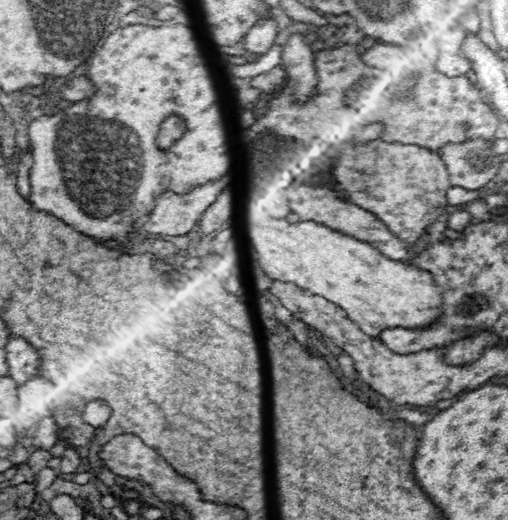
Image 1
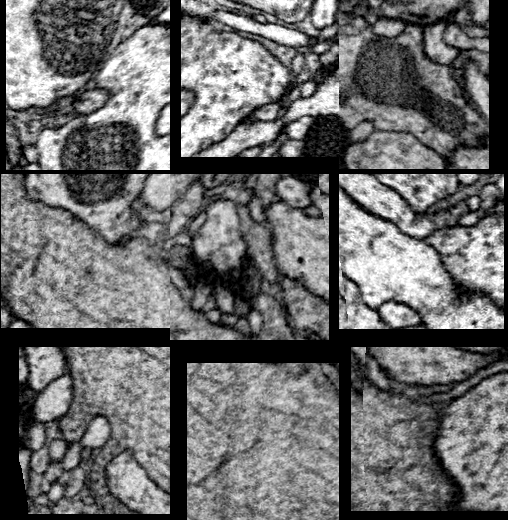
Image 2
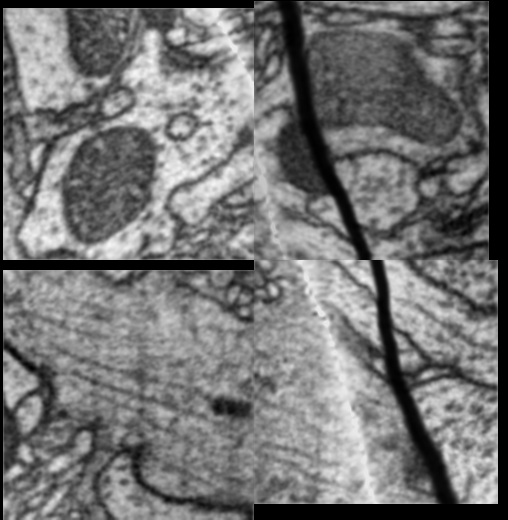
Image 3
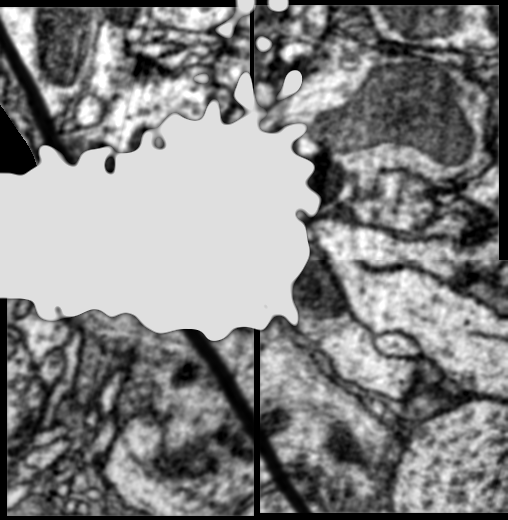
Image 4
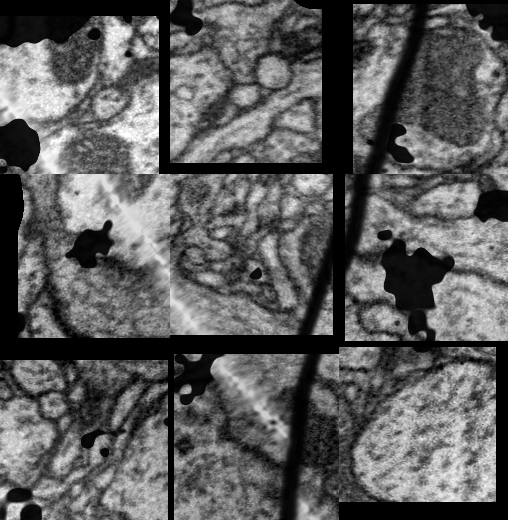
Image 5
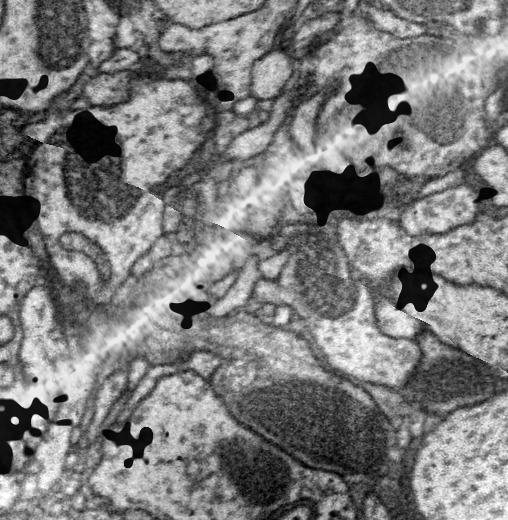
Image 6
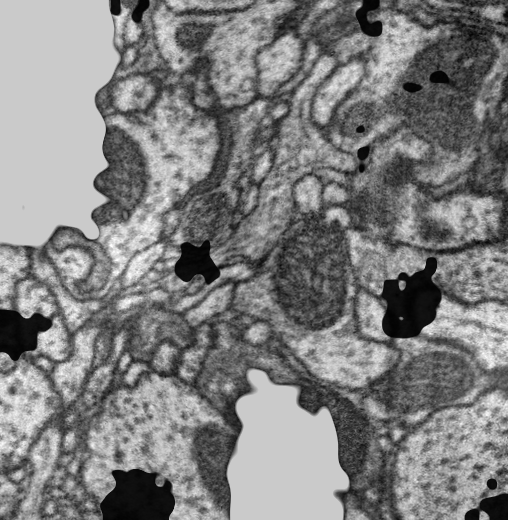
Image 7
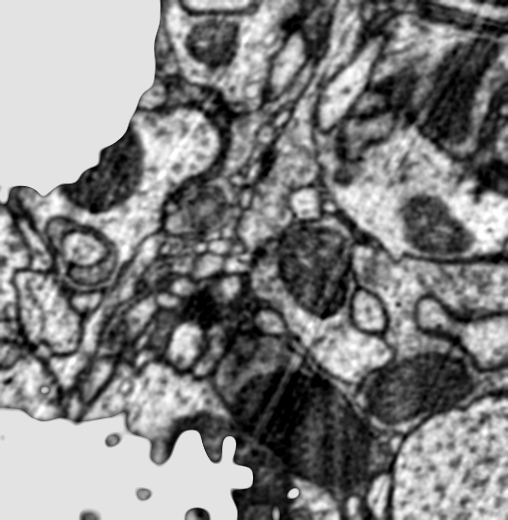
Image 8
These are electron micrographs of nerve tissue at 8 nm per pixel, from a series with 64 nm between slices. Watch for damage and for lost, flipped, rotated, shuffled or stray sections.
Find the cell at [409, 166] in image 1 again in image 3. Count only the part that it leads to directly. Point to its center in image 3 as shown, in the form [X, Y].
[374, 193]

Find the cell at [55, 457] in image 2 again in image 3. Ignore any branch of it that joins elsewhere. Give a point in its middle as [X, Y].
[24, 454]

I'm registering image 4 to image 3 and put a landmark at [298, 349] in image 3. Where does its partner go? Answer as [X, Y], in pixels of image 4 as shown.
[279, 379]

